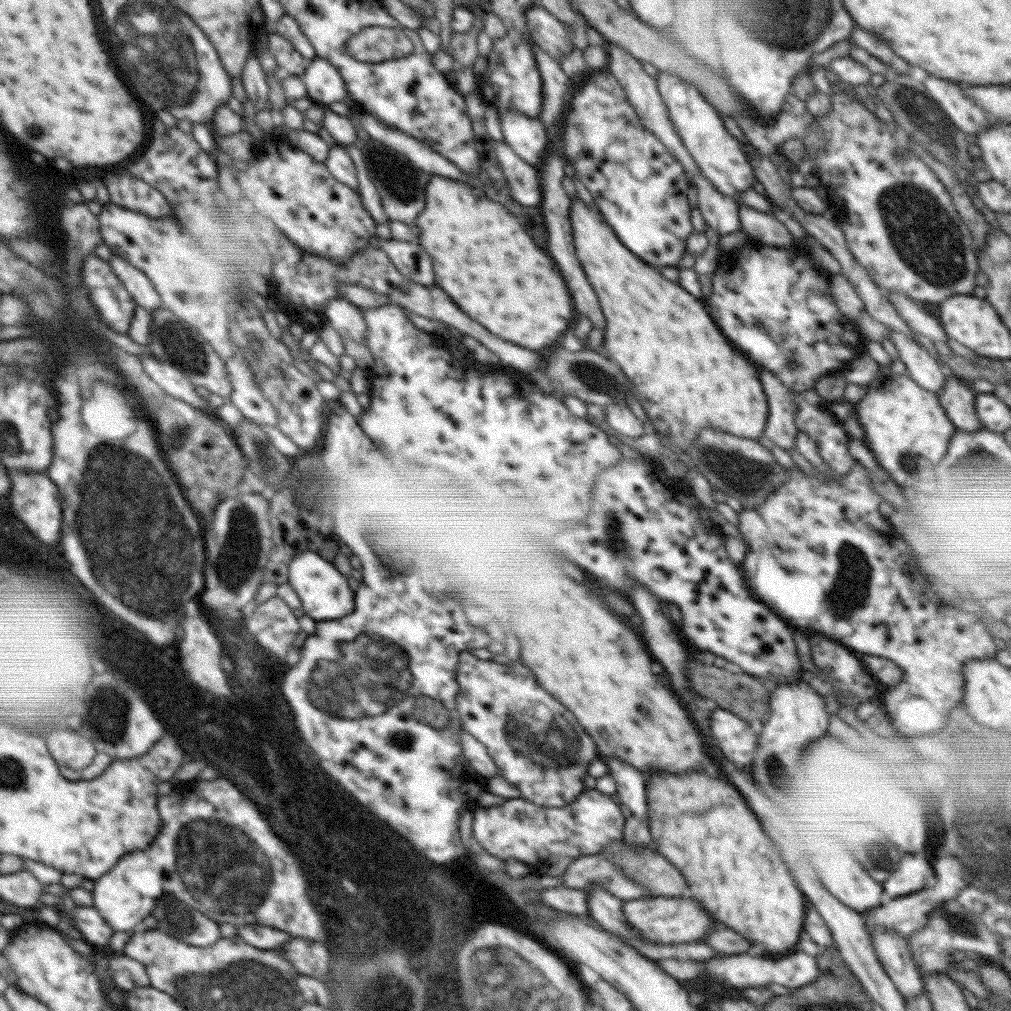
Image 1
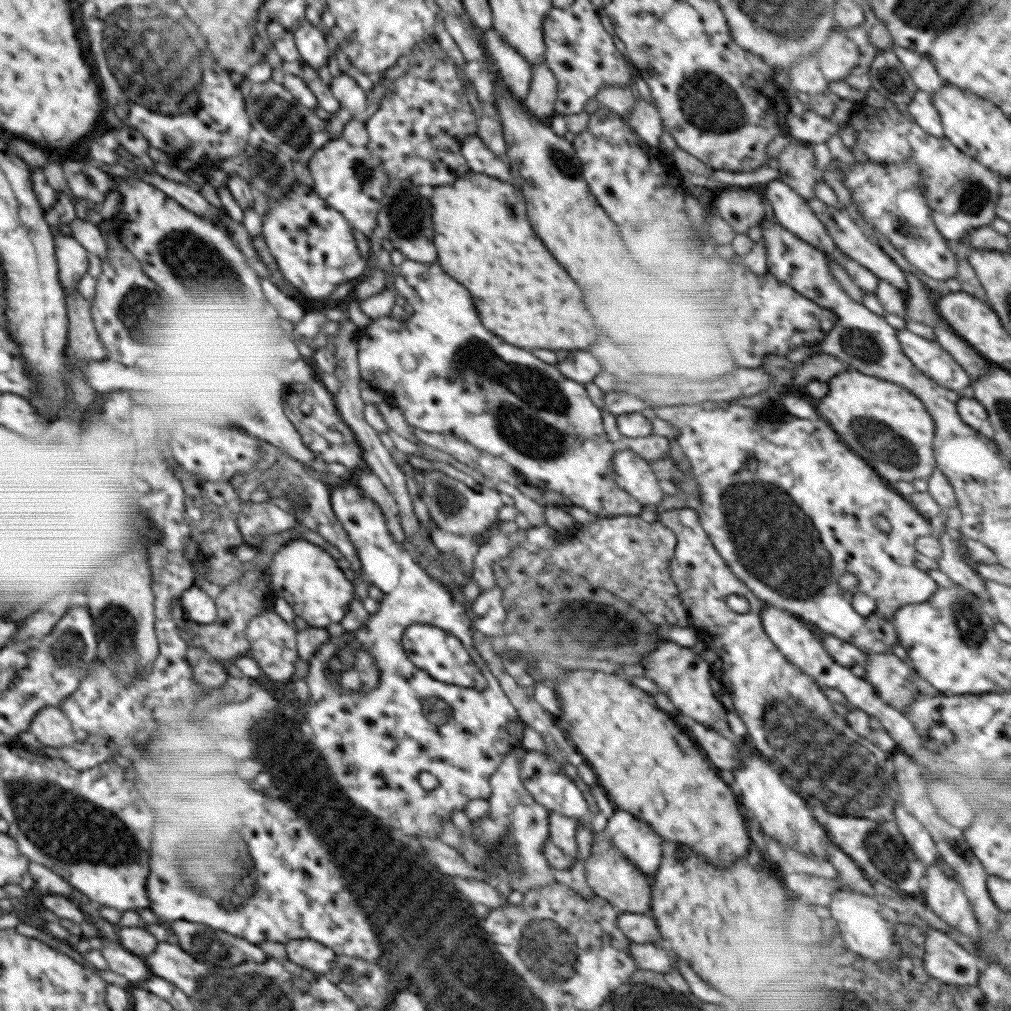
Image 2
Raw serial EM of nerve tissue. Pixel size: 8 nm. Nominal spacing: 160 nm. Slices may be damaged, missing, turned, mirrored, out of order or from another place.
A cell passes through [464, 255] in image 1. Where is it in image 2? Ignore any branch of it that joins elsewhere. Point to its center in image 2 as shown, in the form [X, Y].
[481, 234]

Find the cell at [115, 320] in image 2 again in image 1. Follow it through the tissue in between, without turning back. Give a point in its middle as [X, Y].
[173, 341]

